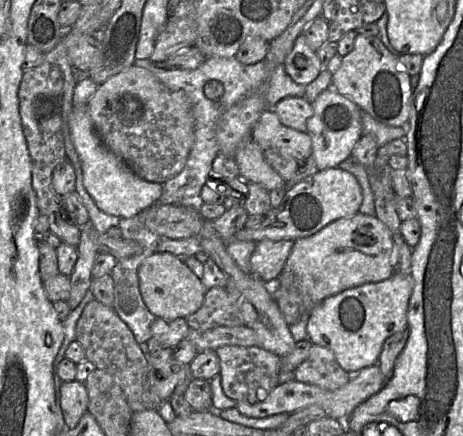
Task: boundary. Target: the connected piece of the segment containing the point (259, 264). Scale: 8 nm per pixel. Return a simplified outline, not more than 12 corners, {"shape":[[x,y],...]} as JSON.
{"shape":[[293,240],[257,242],[250,258],[252,275],[275,283]]}

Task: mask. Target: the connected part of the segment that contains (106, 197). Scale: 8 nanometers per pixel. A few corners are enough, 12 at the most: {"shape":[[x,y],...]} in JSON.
{"shape":[[88,106],[68,126],[84,186],[101,211],[133,218],[163,184],[140,178],[104,145]]}

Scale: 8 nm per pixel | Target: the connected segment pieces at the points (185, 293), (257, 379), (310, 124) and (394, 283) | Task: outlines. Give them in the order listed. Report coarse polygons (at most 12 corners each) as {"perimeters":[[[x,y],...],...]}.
{"perimeters":[[[179,258],[138,269],[142,299],[163,320],[187,318],[206,287]],[[222,346],[222,389],[254,404],[279,385],[281,358],[258,346]],[[334,88],[307,122],[319,171],[351,156],[361,109]],[[411,275],[324,299],[309,341],[351,375],[408,328]]]}

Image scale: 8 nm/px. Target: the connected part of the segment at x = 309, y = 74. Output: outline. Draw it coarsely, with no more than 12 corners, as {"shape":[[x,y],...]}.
{"shape":[[304,34],[297,37],[283,65],[301,85],[323,69]]}

